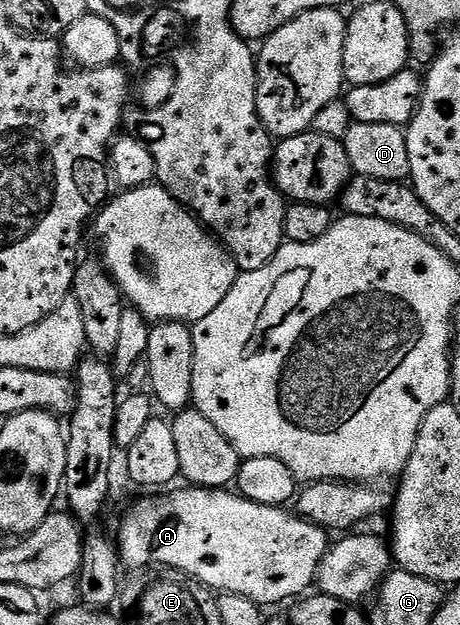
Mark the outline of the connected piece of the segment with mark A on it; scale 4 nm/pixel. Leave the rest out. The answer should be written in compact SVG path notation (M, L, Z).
M174 488L160 495L145 495L149 497L135 502L133 509L126 511L125 518L121 521L121 530L117 533L117 541L115 540L120 560L124 564L126 561L129 565L141 565L140 567L154 565L178 569L195 578L210 591L243 595L262 607L277 605L288 597L300 598L308 590L305 588L316 582L317 568L321 566L327 548L327 533L320 525L306 521L296 512L288 513L288 508L251 502L228 488L184 488Z

